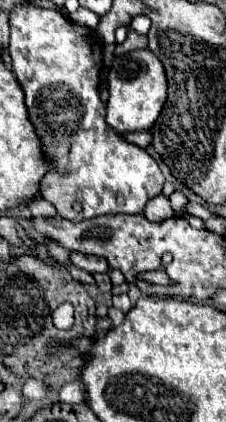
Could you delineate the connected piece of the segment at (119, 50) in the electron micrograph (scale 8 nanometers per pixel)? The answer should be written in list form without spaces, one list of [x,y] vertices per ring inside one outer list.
[[[130,31],[126,41],[116,45],[116,55],[122,55],[122,53],[128,53],[128,51],[134,51],[134,49],[146,49],[148,47],[148,39],[146,35],[140,35],[140,33],[134,33]]]

